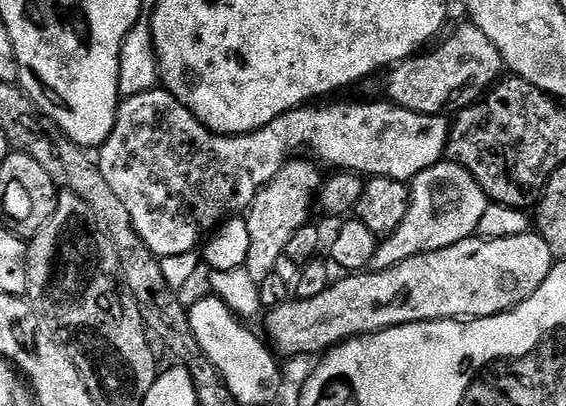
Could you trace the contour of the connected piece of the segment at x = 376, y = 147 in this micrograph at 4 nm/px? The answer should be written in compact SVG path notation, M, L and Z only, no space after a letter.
M155 89L153 91L145 91L139 95L127 95L118 104L118 116L114 122L112 133L108 133L108 137L102 143L102 146L96 151L96 165L100 169L100 173L104 177L104 181L108 183L112 193L116 193L116 197L120 199L120 205L124 205L124 209L130 218L130 226L138 235L140 241L144 243L147 249L159 260L168 257L176 257L180 253L188 253L194 251L195 248L207 238L208 233L213 232L227 217L237 216L239 213L245 212L251 201L256 197L256 193L260 193L262 187L267 187L276 177L276 173L280 173L280 169L284 164L289 163L295 153L302 153L307 147L311 151L309 154L313 156L319 164L334 167L338 171L352 171L355 175L363 177L377 177L380 179L395 179L404 184L409 184L424 169L428 169L432 165L443 162L446 155L446 146L450 140L451 120L445 114L425 115L419 111L412 109L404 109L397 107L395 103L389 101L381 101L382 103L330 103L327 107L314 107L318 105L303 105L297 107L295 111L284 113L280 117L276 117L276 121L268 121L268 125L264 125L260 129L256 129L247 135L215 135L213 131L209 131L205 125L196 118L196 116L188 110L184 105L180 105L180 101L176 101L176 97L172 97L164 89Z

